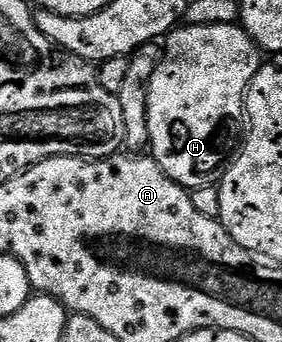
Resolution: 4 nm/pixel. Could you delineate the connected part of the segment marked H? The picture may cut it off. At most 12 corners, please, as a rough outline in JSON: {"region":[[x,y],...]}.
{"region":[[237,25],[164,41],[149,152],[178,185],[218,185],[264,63]]}

